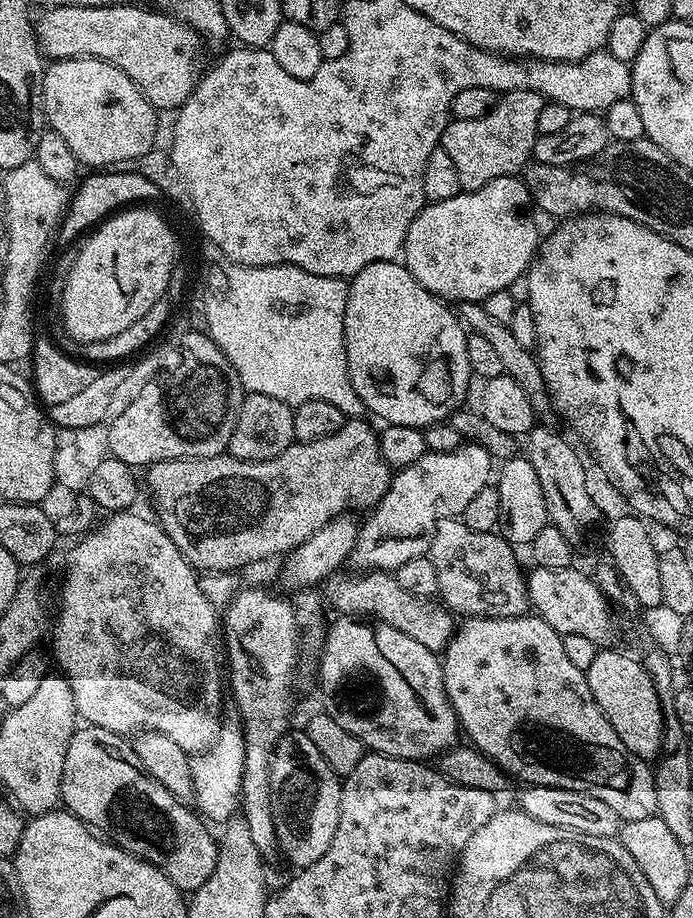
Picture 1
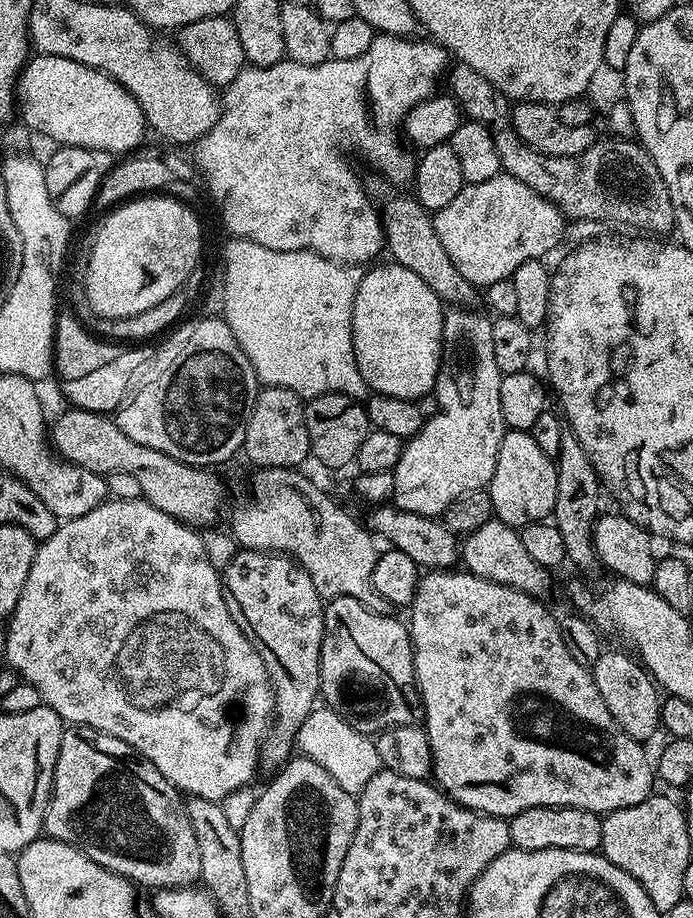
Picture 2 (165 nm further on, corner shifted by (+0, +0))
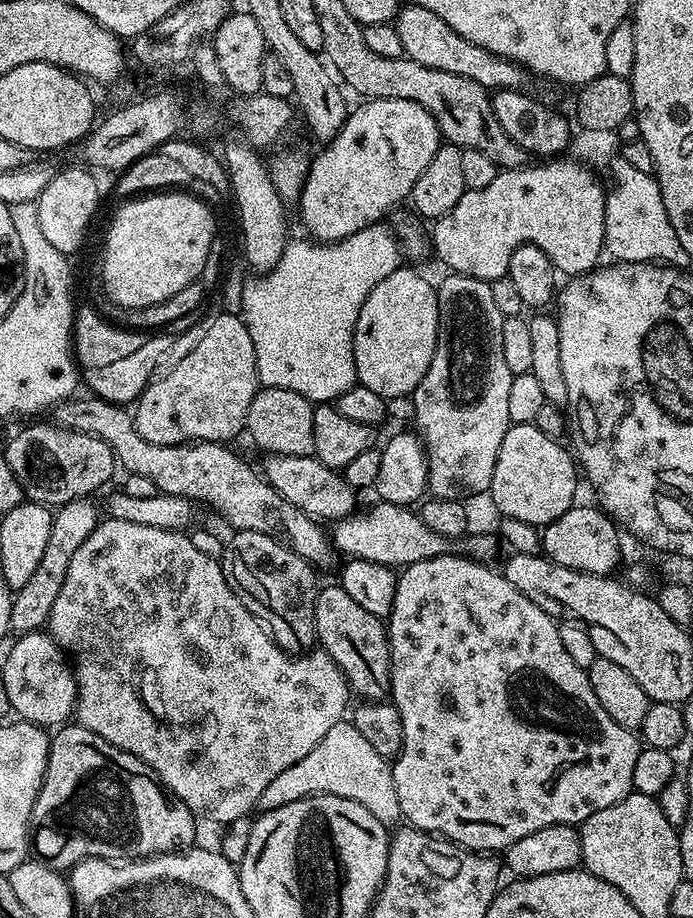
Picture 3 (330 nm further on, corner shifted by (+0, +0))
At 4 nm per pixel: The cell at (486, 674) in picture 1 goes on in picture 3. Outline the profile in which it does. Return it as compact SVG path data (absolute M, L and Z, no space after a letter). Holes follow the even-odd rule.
M445 554L407 565L396 577L394 606L392 607L392 613L386 618L386 627L388 629L388 644L390 645L390 662L392 663L392 669L390 670L390 678L392 679L390 700L391 703L395 704L398 714L402 718L402 750L391 761L394 794L398 794L401 817L411 827L421 828L423 832L443 836L445 840L450 840L462 848L468 848L471 852L500 854L503 853L505 848L509 848L514 842L518 842L518 838L526 838L526 834L534 834L534 830L544 830L546 826L558 826L559 824L579 826L584 823L586 818L590 818L590 814L598 814L598 810L606 810L606 806L614 806L622 798L626 798L629 792L633 791L634 765L638 763L638 754L642 747L637 733L631 728L618 726L618 722L614 722L614 718L610 718L610 714L606 714L606 710L602 710L602 702L598 702L598 698L594 698L594 690L590 690L587 671L580 668L578 662L572 661L570 654L566 654L566 649L562 647L562 638L558 638L560 624L550 614L546 614L545 610L539 609L530 598L526 598L524 594L516 590L497 569L495 572L492 566L487 563L469 560L463 554Z

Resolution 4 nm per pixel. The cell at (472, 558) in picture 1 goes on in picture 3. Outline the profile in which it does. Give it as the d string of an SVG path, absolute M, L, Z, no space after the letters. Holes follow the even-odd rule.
M269 455L268 460L262 467L262 475L286 502L290 502L298 510L306 513L311 520L317 522L335 522L345 520L357 511L356 496L357 489L351 488L343 475L337 469L326 466L321 460L311 456L273 456Z

